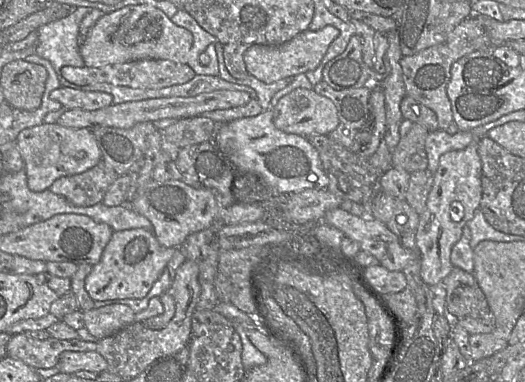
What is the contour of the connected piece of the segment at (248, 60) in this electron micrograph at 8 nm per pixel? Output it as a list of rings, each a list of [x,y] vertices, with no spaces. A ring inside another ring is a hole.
[[[325,26],[318,31],[303,31],[294,38],[278,46],[253,45],[243,56],[249,75],[265,84],[280,79],[292,78],[315,70],[321,63],[330,44],[338,37],[339,32],[332,26]]]

